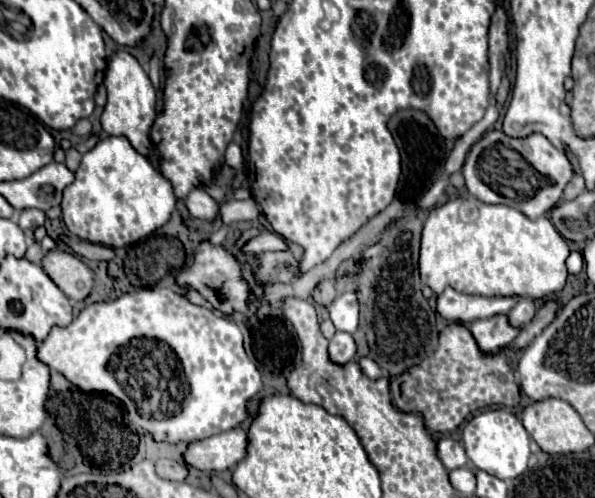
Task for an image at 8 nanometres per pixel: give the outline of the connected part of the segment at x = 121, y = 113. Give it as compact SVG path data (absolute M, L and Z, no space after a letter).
M116 52L108 62L108 70L104 76L104 84L108 90L108 102L102 112L102 128L106 134L126 136L130 144L144 156L148 156L152 142L150 142L150 128L156 120L156 90L150 84L150 78L138 64L138 60L128 52Z

